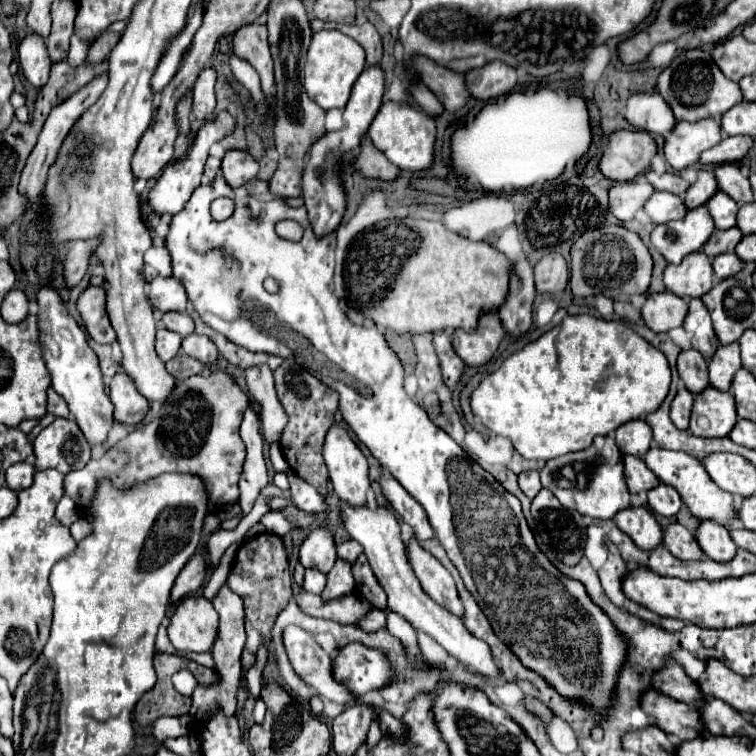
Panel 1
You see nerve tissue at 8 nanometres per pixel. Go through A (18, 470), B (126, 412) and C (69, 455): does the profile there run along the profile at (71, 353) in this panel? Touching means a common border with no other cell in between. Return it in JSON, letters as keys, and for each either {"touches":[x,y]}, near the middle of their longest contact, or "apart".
{"A":"apart","B":{"touches":[112,404]},"C":{"touches":[81,431]}}

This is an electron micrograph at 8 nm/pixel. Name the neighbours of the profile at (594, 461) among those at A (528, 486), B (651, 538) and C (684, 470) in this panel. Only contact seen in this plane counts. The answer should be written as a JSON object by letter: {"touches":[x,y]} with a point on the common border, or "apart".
{"A":{"touches":[540,480]},"B":{"touches":[621,509]},"C":"apart"}

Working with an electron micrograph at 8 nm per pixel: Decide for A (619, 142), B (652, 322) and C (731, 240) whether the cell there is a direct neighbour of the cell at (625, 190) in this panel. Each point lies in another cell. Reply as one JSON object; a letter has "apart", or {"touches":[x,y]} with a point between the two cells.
{"A":{"touches":[627,180]},"B":"apart","C":"apart"}

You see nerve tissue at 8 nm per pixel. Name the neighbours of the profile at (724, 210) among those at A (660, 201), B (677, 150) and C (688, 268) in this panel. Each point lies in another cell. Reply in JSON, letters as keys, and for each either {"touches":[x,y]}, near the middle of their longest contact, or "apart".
{"A":"apart","B":"apart","C":"apart"}

